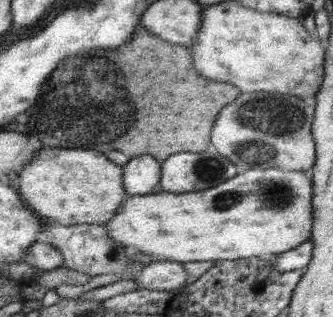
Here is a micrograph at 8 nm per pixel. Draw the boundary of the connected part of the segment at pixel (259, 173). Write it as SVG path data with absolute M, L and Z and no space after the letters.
M253 168L237 172L219 185L201 191L176 194L166 191L147 195L127 195L114 216L104 224L108 238L132 252L145 253L155 260L177 263L186 261L221 261L246 257L270 257L310 239L312 223L309 173L272 168Z

